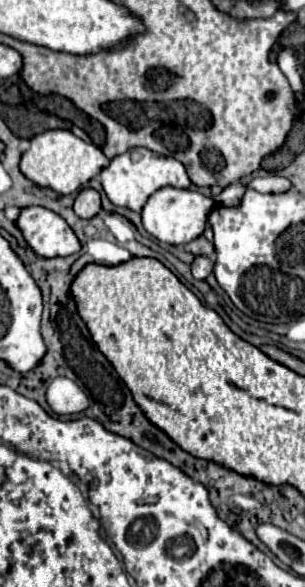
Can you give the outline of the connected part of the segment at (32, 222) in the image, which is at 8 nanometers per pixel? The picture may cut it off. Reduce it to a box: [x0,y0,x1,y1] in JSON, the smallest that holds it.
[16,207,82,257]

